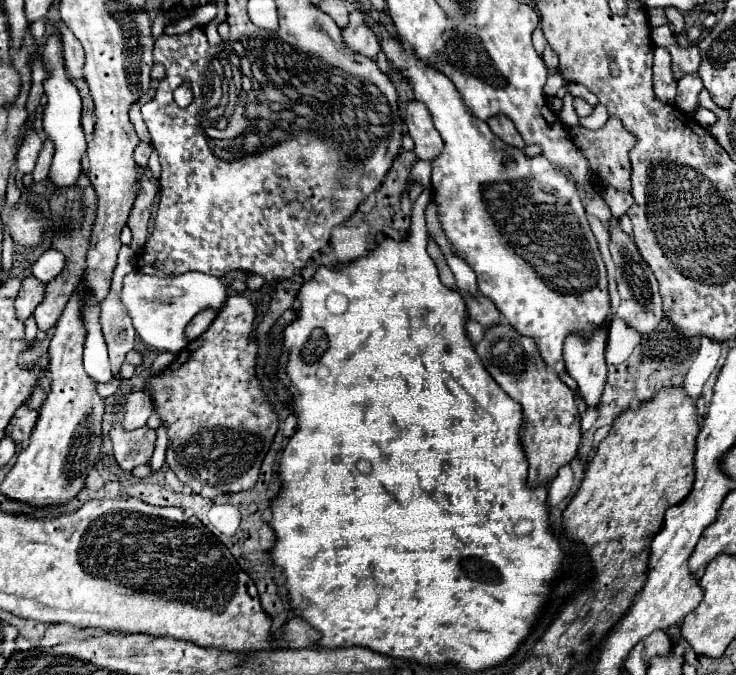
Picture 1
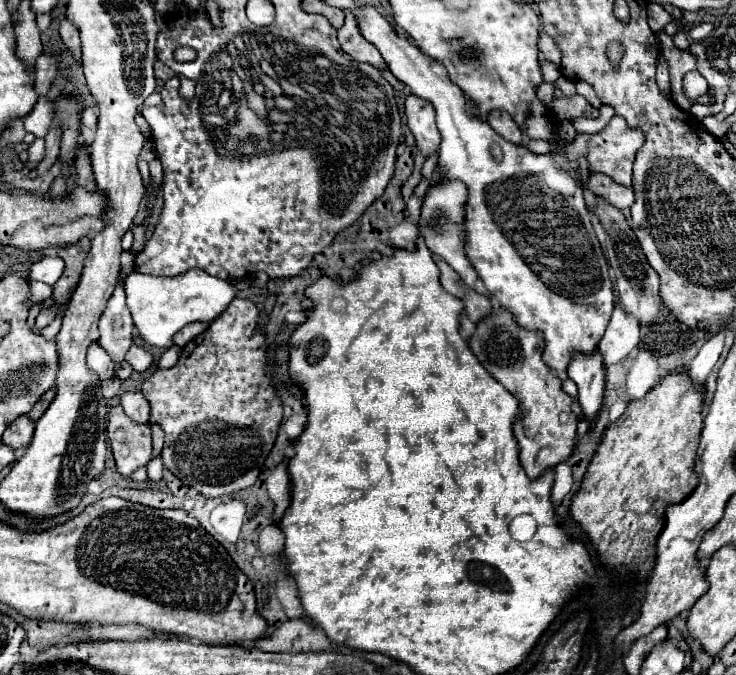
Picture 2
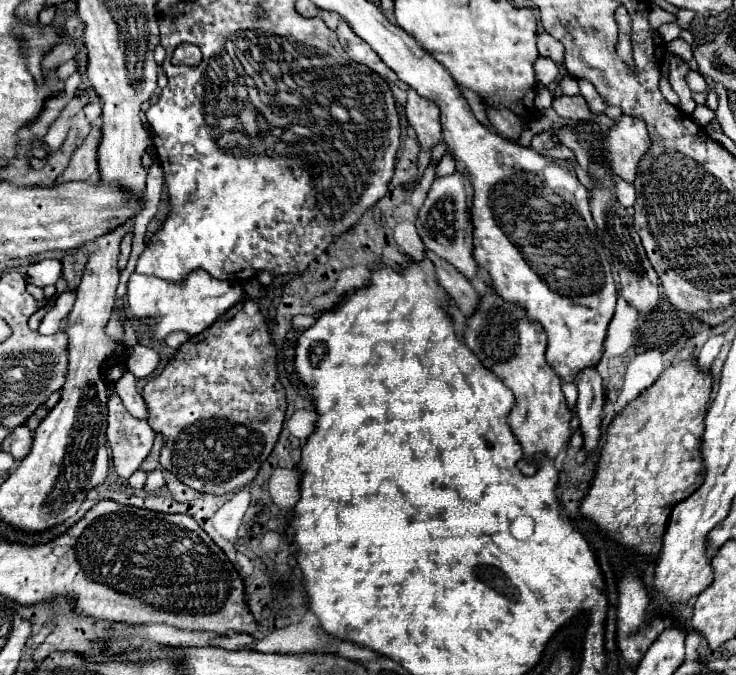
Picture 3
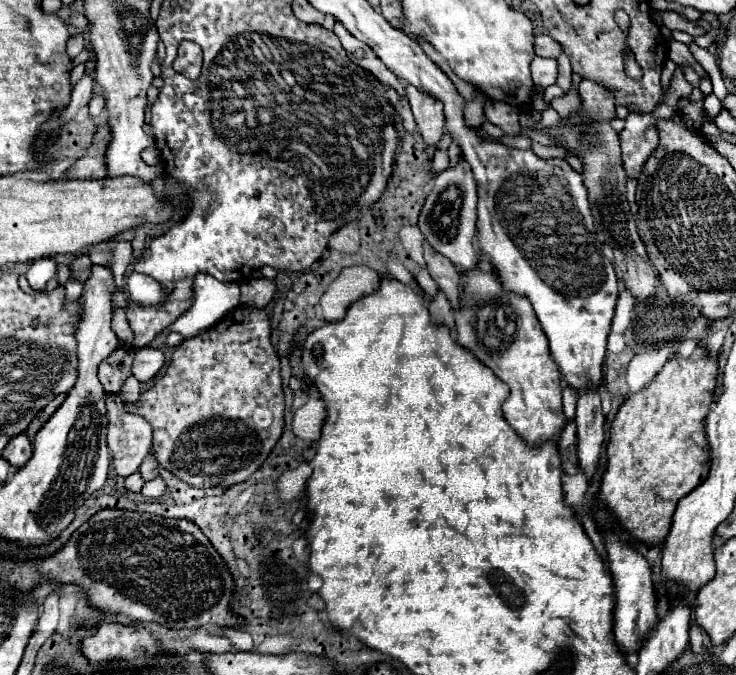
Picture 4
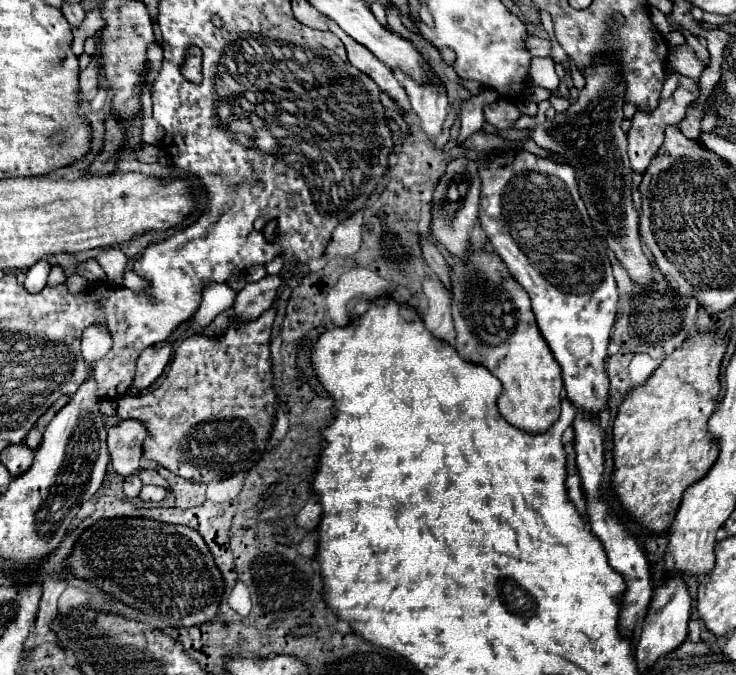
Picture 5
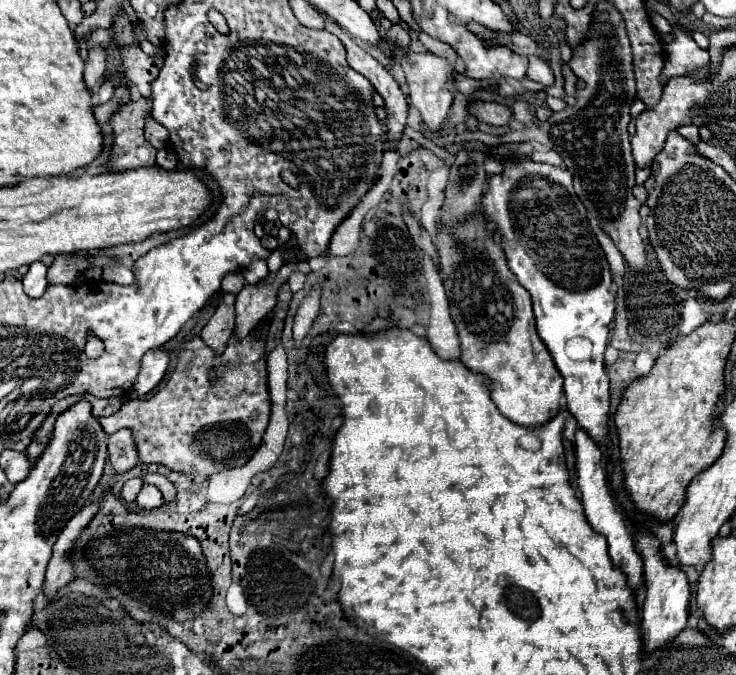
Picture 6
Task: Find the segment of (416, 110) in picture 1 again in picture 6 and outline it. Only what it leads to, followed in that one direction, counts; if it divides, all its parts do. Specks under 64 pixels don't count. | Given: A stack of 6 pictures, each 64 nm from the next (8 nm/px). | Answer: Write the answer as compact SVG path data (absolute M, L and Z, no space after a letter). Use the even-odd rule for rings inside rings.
M408 52L406 56L400 58L400 64L404 68L406 74L406 86L408 86L408 98L410 104L418 108L418 112L422 114L424 124L432 130L438 132L448 116L450 104L452 104L452 94L448 88L448 82L454 78L454 70L450 68L450 64L444 58L438 58L432 52L424 52L424 54L416 54L416 52Z

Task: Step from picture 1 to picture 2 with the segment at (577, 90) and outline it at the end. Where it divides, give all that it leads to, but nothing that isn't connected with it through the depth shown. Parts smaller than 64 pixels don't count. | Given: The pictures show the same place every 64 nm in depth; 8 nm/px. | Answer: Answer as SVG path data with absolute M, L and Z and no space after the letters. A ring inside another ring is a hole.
M576 82L576 90L578 90L578 94L580 96L584 96L592 106L596 106L596 108L600 108L600 98L592 92L592 86L590 84L584 84L584 82Z

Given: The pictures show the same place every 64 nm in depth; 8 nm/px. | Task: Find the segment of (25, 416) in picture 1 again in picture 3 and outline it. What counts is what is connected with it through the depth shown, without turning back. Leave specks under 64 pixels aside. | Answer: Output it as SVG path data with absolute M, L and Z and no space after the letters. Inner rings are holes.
M26 424L16 426L2 442L2 450L10 452L14 458L24 458L28 454L28 448L32 446L32 432Z

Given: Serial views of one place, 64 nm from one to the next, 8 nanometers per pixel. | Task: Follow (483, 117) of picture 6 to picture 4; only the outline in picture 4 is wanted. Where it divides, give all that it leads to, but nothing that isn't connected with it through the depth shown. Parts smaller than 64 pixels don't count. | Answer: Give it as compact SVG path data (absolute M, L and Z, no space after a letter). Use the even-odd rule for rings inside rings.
M486 102L484 116L498 126L506 136L518 136L520 134L520 122L518 122L518 108L506 104L506 102Z

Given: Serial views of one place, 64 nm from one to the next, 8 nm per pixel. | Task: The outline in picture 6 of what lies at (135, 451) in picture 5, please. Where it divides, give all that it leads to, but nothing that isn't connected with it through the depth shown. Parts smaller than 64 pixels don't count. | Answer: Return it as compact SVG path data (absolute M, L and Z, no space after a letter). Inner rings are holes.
M122 428L108 436L108 456L118 474L124 474L138 464L138 450L130 428Z

